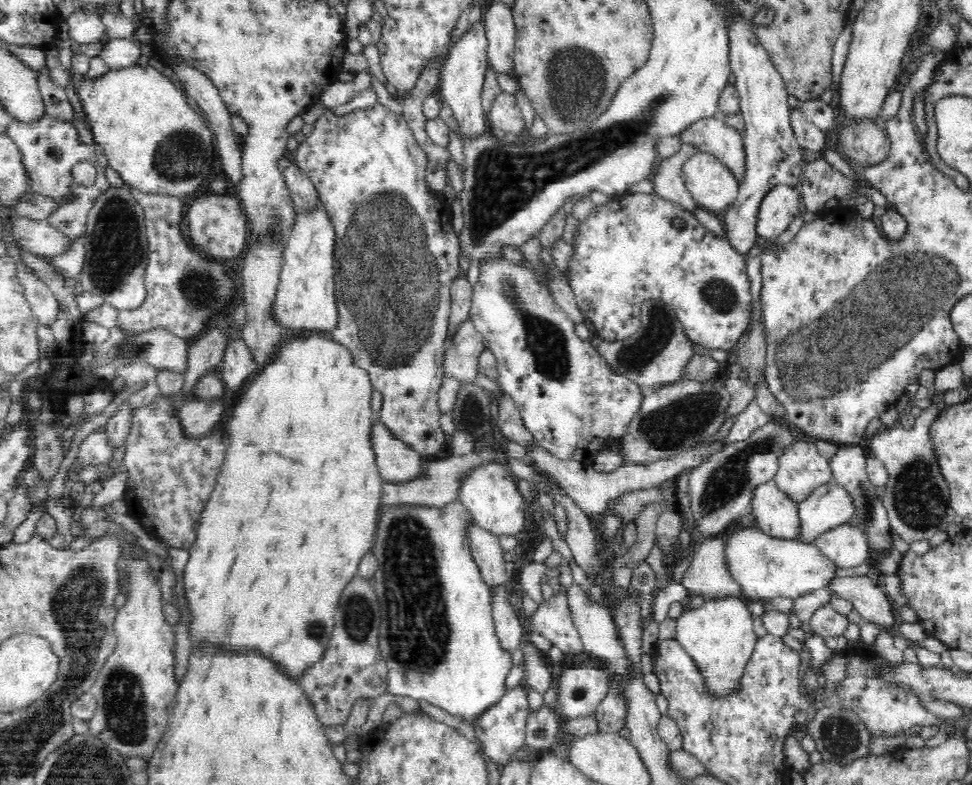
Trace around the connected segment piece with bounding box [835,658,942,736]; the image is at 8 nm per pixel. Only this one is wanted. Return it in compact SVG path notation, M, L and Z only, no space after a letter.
M850 660L848 678L844 680L841 688L835 692L840 698L840 706L849 710L854 710L860 719L866 723L870 734L876 736L895 736L898 734L905 734L912 728L912 726L940 726L942 719L938 718L930 712L924 711L922 702L909 690L902 690L899 686L883 685L880 681L874 677L874 670L870 669L870 666L863 664L861 660Z

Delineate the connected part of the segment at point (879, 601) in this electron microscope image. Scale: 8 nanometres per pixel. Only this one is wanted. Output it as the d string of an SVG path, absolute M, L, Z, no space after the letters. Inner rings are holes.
M838 577L830 586L838 598L844 598L860 613L863 622L872 622L881 630L896 628L892 604L877 584L864 577Z

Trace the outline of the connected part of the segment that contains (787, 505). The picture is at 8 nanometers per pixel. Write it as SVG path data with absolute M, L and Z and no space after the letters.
M773 480L756 488L750 511L766 536L794 541L802 538L802 521L797 504L782 494Z

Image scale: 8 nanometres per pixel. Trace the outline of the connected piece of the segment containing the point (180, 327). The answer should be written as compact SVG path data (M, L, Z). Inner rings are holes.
M130 188L145 214L149 257L143 274L145 299L138 308L118 309L114 328L123 333L165 330L182 340L198 339L210 322L224 316L240 297L232 261L202 256L184 234L184 202L174 195L146 194Z

